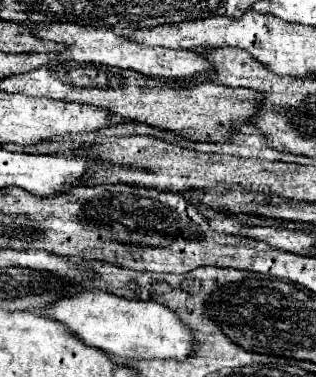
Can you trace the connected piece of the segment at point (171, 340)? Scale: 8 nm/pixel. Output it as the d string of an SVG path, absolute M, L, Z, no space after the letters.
M88 290L78 296L62 298L60 302L54 302L54 306L50 306L46 316L64 322L70 332L82 338L88 346L96 346L118 358L186 360L196 348L192 330L168 306L162 306L158 302L126 300L102 290Z

